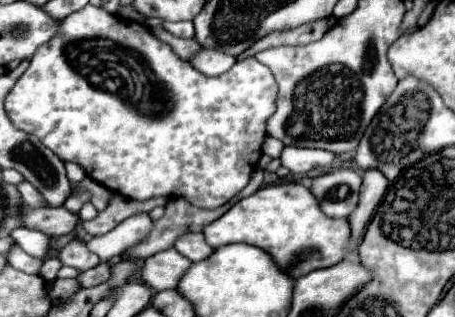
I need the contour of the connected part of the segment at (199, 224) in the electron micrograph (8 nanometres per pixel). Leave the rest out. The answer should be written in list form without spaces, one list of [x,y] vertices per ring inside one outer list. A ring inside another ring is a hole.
[[[255,168],[255,172],[251,174],[251,180],[249,180],[249,184],[245,186],[245,190],[241,190],[241,192],[227,202],[227,204],[224,204],[221,208],[215,208],[215,210],[195,208],[195,206],[187,204],[185,200],[169,200],[169,204],[167,204],[167,212],[165,212],[159,220],[153,220],[153,228],[151,228],[151,232],[149,232],[149,234],[147,234],[147,236],[145,236],[145,238],[136,245],[136,256],[134,255],[135,249],[133,250],[133,253],[130,253],[128,250],[126,254],[128,256],[134,256],[130,257],[133,260],[146,259],[157,252],[161,252],[161,250],[171,248],[171,246],[173,246],[173,242],[175,242],[181,234],[185,234],[185,232],[201,232],[201,230],[203,230],[203,226],[207,226],[207,224],[211,224],[213,220],[217,220],[217,218],[219,218],[221,214],[225,214],[225,212],[227,212],[233,204],[245,198],[245,196],[253,194],[255,190],[259,190],[259,188],[261,188],[261,184],[263,184],[263,170],[261,170],[261,168]]]

